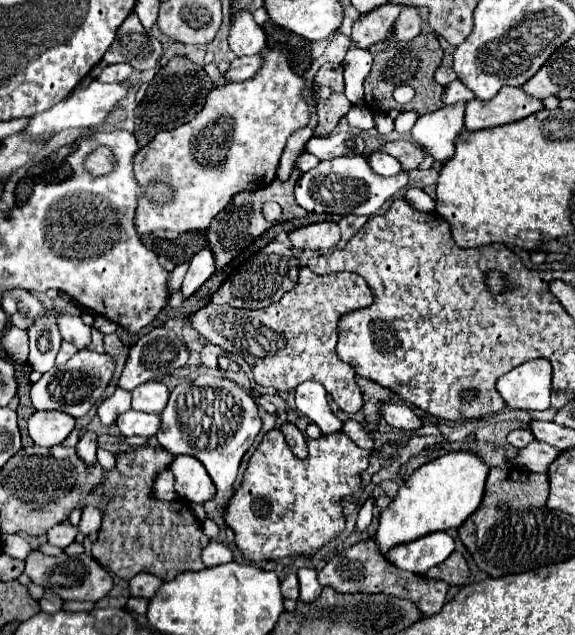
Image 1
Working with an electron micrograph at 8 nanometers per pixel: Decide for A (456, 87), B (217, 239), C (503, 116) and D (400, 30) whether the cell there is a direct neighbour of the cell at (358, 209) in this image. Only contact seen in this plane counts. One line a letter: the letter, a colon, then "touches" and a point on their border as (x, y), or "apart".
A: apart
B: touches (295, 198)
C: apart
D: apart

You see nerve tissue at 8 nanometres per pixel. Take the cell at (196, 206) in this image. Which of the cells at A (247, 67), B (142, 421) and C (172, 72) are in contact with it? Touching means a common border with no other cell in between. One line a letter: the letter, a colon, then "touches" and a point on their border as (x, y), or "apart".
A: touches (254, 75)
B: apart
C: touches (184, 123)

